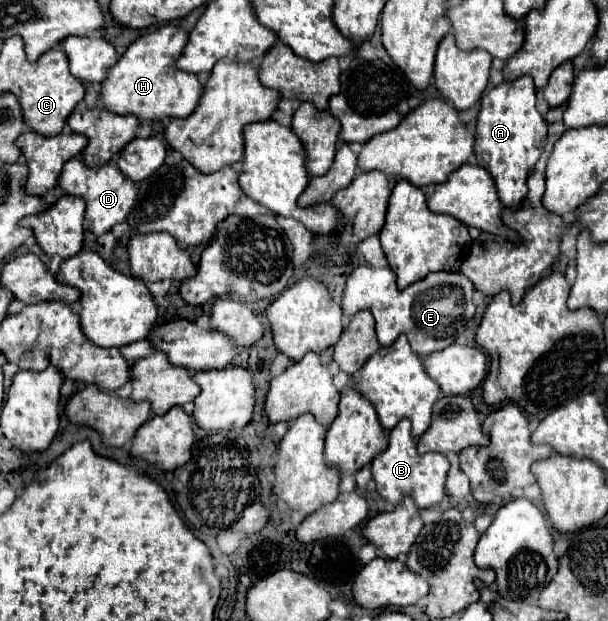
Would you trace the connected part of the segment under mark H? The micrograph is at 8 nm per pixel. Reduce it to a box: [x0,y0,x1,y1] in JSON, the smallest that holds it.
[99,24,203,124]

